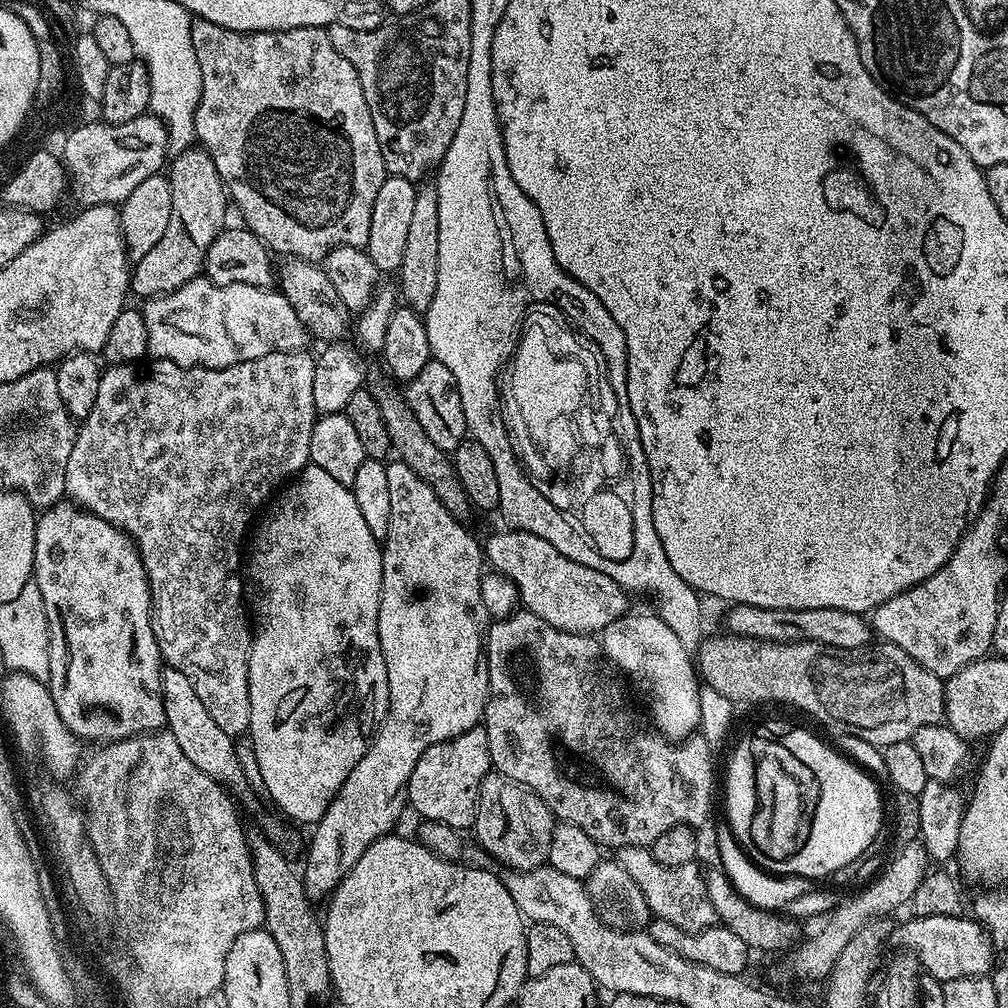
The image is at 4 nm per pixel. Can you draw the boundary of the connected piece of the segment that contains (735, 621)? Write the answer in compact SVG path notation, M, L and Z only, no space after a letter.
M733 604L727 610L729 611L728 617L725 618L724 624L728 627L725 629L731 635L750 638L766 644L793 644L803 640L813 640L822 646L838 646L846 650L854 650L855 648L865 647L874 636L869 621L858 612L834 610L833 608L826 610L778 610L777 608L759 608L749 604Z

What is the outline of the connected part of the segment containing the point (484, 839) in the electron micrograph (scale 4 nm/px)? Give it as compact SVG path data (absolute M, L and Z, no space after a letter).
M489 770L482 778L482 786L476 803L475 843L488 853L493 861L505 864L514 872L533 872L548 863L550 838L557 821L552 811L524 785L506 778L502 773Z

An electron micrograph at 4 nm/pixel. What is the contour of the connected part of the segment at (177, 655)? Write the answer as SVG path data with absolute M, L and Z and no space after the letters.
M304 350L272 352L264 357L238 362L237 365L226 366L222 369L184 368L182 365L175 364L174 361L153 358L139 366L130 363L105 367L100 373L98 399L94 402L94 410L90 410L90 414L79 425L74 450L70 450L70 458L66 462L64 490L67 499L73 504L79 504L84 511L93 512L98 518L122 529L136 541L136 549L140 551L140 557L148 575L148 587L152 589L152 629L160 647L163 663L167 667L181 671L186 676L187 681L194 686L199 701L206 706L207 713L214 718L219 729L224 730L233 738L243 737L247 733L250 722L248 659L252 649L253 629L249 625L248 628L244 625L246 597L242 575L242 553L246 548L246 537L258 513L269 503L270 497L285 481L295 477L296 473L301 472L310 462L310 434L314 430L318 413L314 406L316 362L311 355L308 357L307 354L308 352Z

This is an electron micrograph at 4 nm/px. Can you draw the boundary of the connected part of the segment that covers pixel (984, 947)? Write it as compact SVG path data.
M967 915L912 916L901 928L899 925L895 929L894 936L900 939L900 948L905 953L916 956L927 975L941 982L967 976L987 976L993 971L997 949L985 928Z

